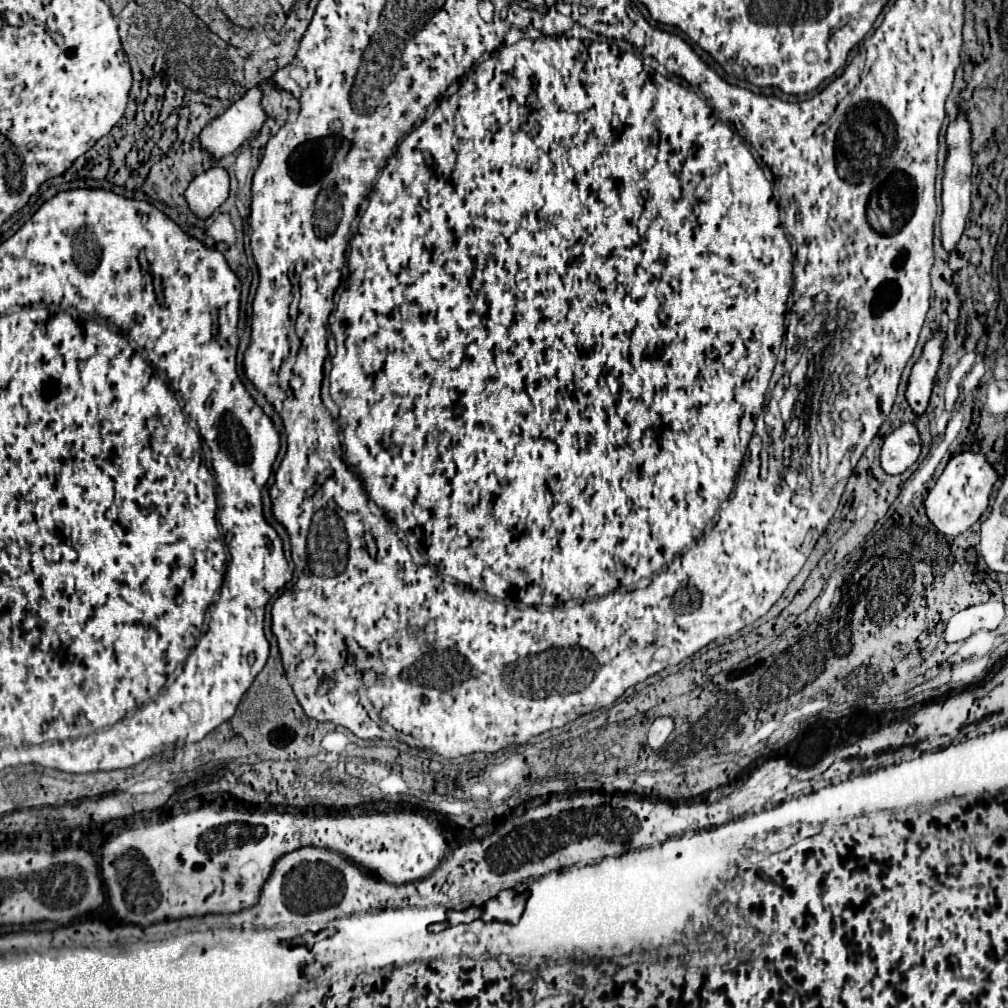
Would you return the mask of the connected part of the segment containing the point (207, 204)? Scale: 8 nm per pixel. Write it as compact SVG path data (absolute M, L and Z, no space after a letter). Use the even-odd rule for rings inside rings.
M211 167L203 175L197 175L191 181L191 185L189 185L189 189L187 189L185 195L187 195L187 203L189 203L191 211L197 217L205 219L205 217L213 215L213 211L227 199L227 195L229 195L229 173L223 167Z

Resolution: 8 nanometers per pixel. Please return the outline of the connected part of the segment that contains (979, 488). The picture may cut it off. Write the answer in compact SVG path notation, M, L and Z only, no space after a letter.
M965 451L955 455L941 477L937 479L935 487L929 491L925 499L925 511L929 521L947 536L958 536L967 531L973 523L979 521L979 517L987 511L989 507L989 495L999 479L997 471L993 465L987 461L983 453L973 453Z

